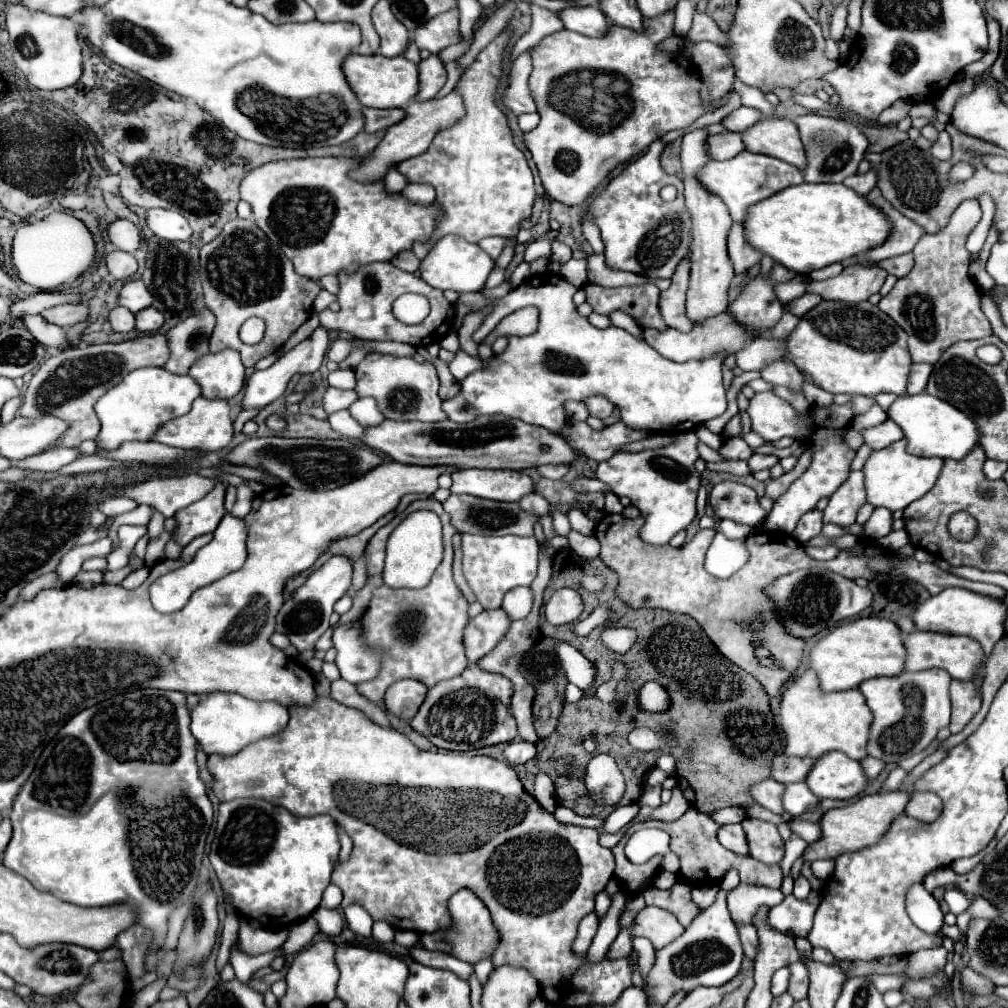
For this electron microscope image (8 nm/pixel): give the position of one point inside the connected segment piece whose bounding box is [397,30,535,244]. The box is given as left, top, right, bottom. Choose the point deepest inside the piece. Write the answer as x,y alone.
482,181

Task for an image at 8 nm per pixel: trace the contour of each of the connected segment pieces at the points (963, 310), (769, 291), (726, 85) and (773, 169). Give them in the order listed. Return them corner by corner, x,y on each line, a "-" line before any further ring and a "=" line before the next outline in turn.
965,200
953,212
951,222
945,230
921,236
913,248
913,270
907,276
899,278
893,290
879,302
879,308
909,334
909,352
915,364
935,364
941,354
959,340
991,336
991,324
981,312
979,288
969,276
969,252
965,250
965,240
979,220
979,202
=
775,264
769,272
769,278
757,276
753,278
739,294
739,298
729,306
729,312
743,324
767,332
783,314
781,302
777,302
777,296
773,292
773,284
781,284
797,276
795,272
783,268
781,264
=
697,42
689,44
687,52
693,58
693,64
699,66
699,74
703,80
701,86
701,96
703,100
715,100
731,92
733,80
735,80
735,70
725,56
725,50
719,44
713,42
=
743,150
739,156
735,156
731,160
723,160
723,162
711,160
711,162
707,162
699,170
699,182
703,182
703,186
709,192
715,192
715,196
719,196
725,202
725,206
729,208
731,218
735,222
741,222
745,218
745,208
747,206
751,206
755,202
761,202
763,198
769,198
769,196
777,194
779,190
783,190
787,186
801,184
803,176
801,176
799,168
795,168
795,166
791,166
791,164
779,160
779,158

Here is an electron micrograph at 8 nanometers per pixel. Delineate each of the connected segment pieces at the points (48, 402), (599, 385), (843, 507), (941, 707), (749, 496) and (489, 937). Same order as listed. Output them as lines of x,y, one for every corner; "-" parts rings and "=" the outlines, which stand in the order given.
161,332
143,334
127,342
119,344
93,344
93,346
73,346
63,352
49,356
41,368
33,374
25,400
19,408
21,416
37,418
43,414
53,414
61,420
67,420
71,428
61,436
59,446
79,446
83,440
95,438
99,434
99,418
93,410
95,402
115,384
123,380
123,376
137,368
147,366
163,366
167,362
169,348
167,336
=
549,272
549,274
541,274
539,278
527,280
525,284
513,288
509,294
500,299
489,299
483,296
481,292
470,292
460,295
459,301
463,302
463,304
467,304
467,306
471,306
472,312
477,312
477,310
481,310
481,308
485,308
485,306
491,306
492,308
491,314
485,318
483,326
481,326
479,330
473,332
473,340
475,340
477,344
481,344
481,342
485,340
485,336
499,324
499,320
501,320
503,316
507,316
526,306
535,306
535,308
539,310
539,328
537,328
537,332
533,332
533,334
529,334
529,336
511,336
511,338
509,338
509,346
507,346
507,350
505,350
503,354
493,356
493,358
489,358
489,360
483,360
483,368
481,368
481,370
475,370
473,374
469,374
469,376
467,376
469,379
465,378
465,387
461,387
459,394
455,396
455,400
451,400
449,404
443,406
445,412
447,412
447,416
449,416
449,420
453,420
453,422
469,422
471,418
477,418
477,416
481,416
481,414
509,414
509,416
519,418
519,420
523,420
523,422
527,422
527,424
543,426
543,428
547,428
549,432
559,432
559,434
561,434
563,426
567,424
565,404
567,404
569,400
587,400
587,398
591,398
591,396
605,396
607,400
611,400
611,404
615,404
615,406
621,408
623,422
625,422
627,426
631,426
631,428
647,428
647,431
651,432
661,432
661,430
663,430
663,432
667,432
667,434
677,434
677,432
683,432
683,430
691,430
691,422
695,422
695,420
697,420
697,422
711,420
711,418
721,416
721,414
727,410
725,388
723,388
723,382
721,382
721,364
723,364
723,358
725,358
727,354
715,356
715,358
705,358
705,360
689,360
689,362
683,362
683,364
671,362
671,360
659,356
649,344
645,344
645,340
633,338
633,336
631,336
627,330
623,330
623,328
609,326
609,328
601,330
601,328
595,328
593,324
589,324
589,320
583,318
583,316
579,316
577,308
573,306
573,294
575,294
575,292
577,292
577,288
575,288
573,284
569,284
565,278
561,278
561,276
553,274
553,272
=
851,472
849,478
833,492
829,504
825,508
825,522
837,526
855,524
859,504
865,504
865,488
863,488
863,472
=
931,668
921,672
901,672
899,676
879,676
859,684
867,706
873,712
867,754
891,764
923,752
935,740
937,732
949,724
949,682
951,676
947,672
=
735,480
715,484
709,494
709,504
719,520
733,520
751,528
761,526
767,516
759,504
757,492
=
459,890
449,900
449,910
453,916
453,926
449,930
439,930
435,934
421,934
419,942
427,950
441,950
447,954
457,956
459,960
465,960
469,964
475,964
481,958
489,958
497,944
497,932
491,922
487,906
471,892
471,890

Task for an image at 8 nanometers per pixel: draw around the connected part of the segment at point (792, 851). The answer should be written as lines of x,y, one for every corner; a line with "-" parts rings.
791,834
791,838
785,842
785,856
783,856
783,860
781,860
781,868
783,868
783,872
787,874
789,870
791,870
791,866
793,866
793,862
801,856
801,852
807,848
807,842
799,836
799,834

